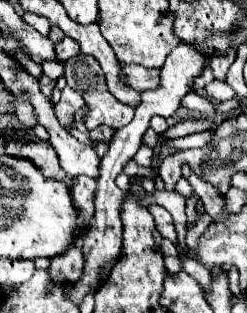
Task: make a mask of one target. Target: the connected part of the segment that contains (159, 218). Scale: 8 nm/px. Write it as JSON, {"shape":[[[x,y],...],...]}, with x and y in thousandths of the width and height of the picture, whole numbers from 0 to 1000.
{"shape":[[[615,652],[599,671],[607,671],[615,690],[623,690],[623,709],[632,709],[640,741],[648,741],[664,760],[680,760],[680,767],[696,767],[696,773],[713,780],[713,741],[704,741],[704,709],[696,709],[688,677],[680,677],[672,665],[656,665],[656,658],[632,658],[632,652]]]}

